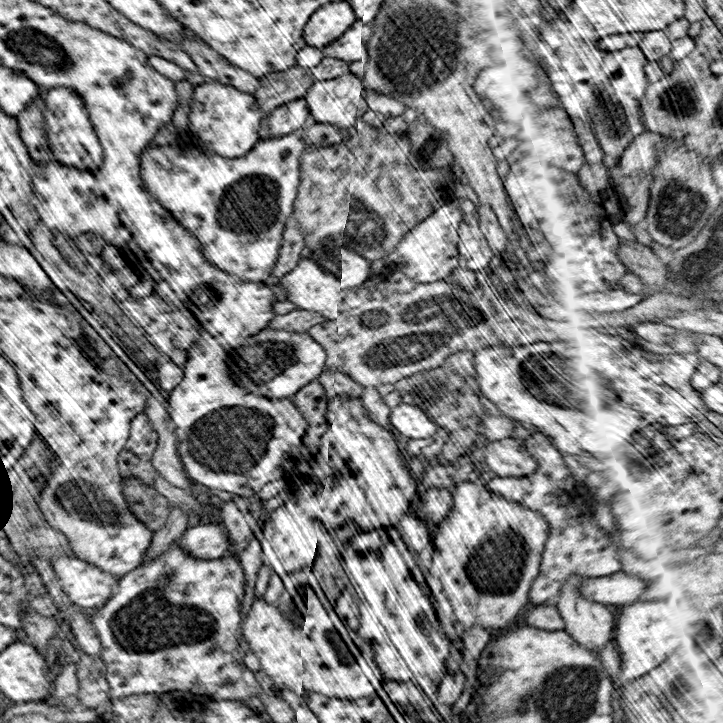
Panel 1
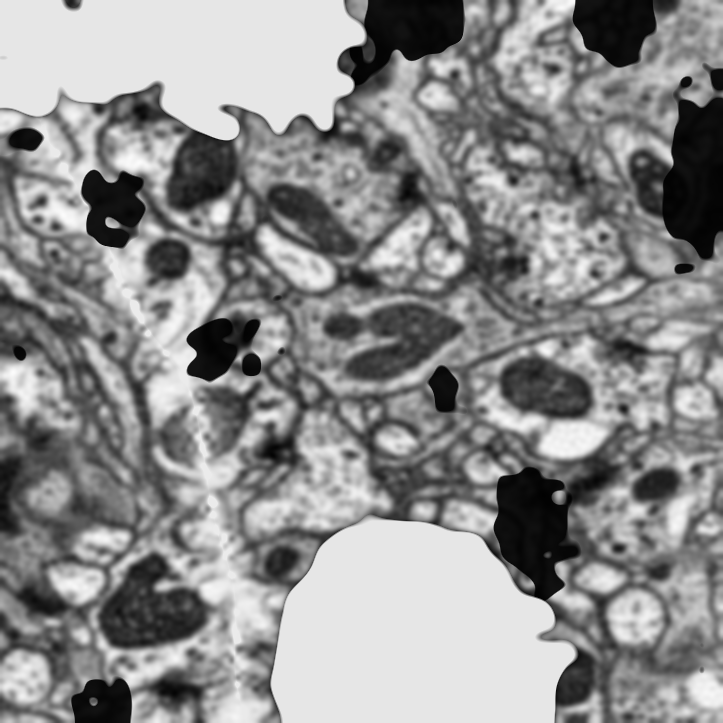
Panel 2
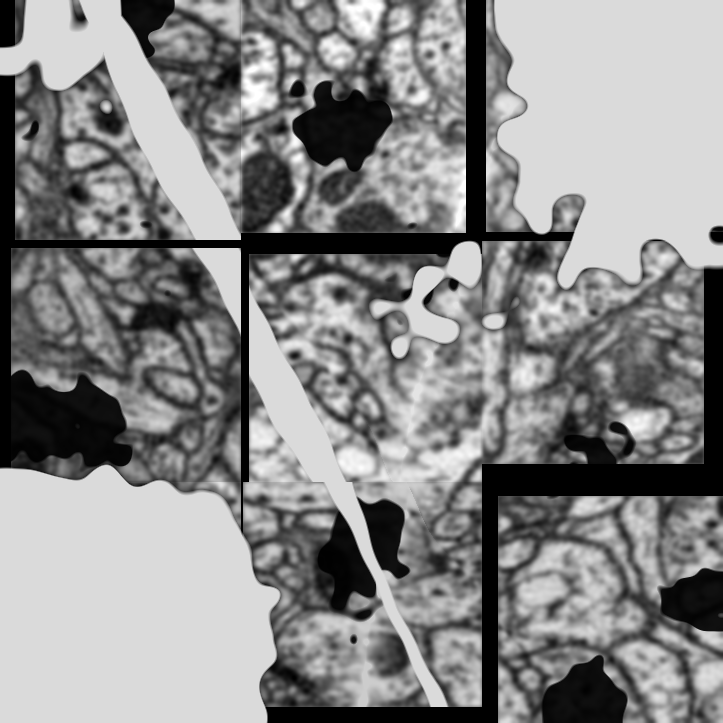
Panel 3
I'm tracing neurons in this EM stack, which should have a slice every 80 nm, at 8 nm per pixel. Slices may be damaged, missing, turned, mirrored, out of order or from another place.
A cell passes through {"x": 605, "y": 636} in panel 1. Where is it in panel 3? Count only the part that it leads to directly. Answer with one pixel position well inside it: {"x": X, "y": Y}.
{"x": 640, "y": 513}

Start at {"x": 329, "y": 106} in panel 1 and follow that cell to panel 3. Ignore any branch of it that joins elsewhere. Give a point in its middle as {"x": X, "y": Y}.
{"x": 335, "y": 52}

